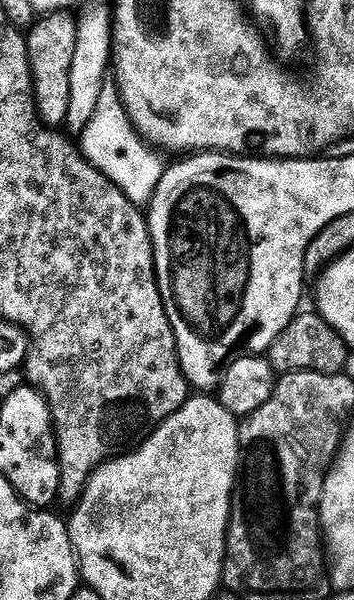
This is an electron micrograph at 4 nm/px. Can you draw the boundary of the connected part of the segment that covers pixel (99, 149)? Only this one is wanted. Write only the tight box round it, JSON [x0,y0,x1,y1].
[80,81,162,205]

